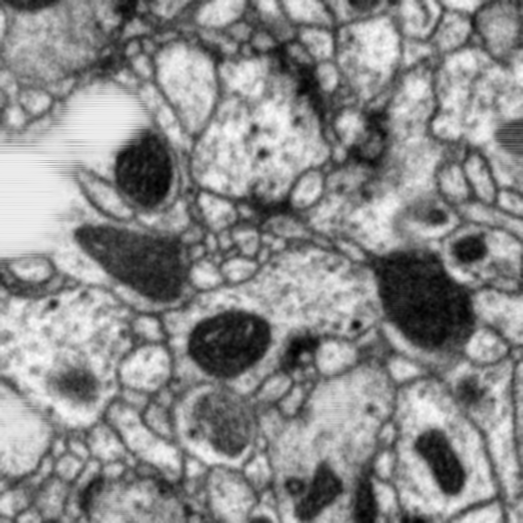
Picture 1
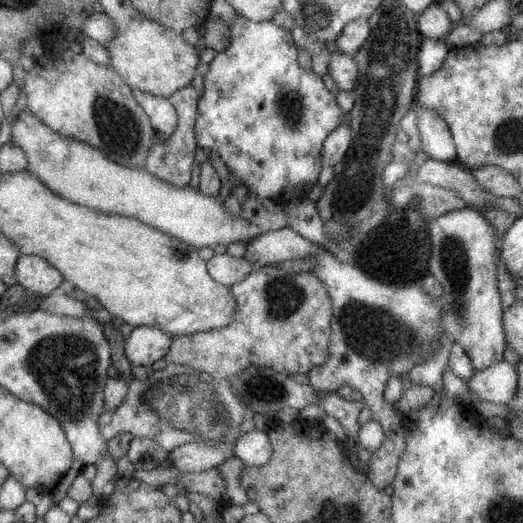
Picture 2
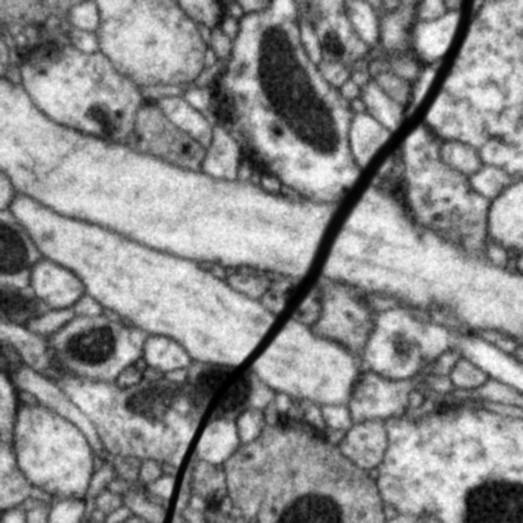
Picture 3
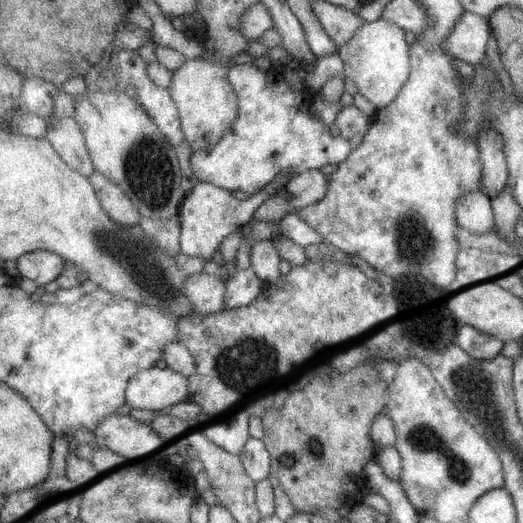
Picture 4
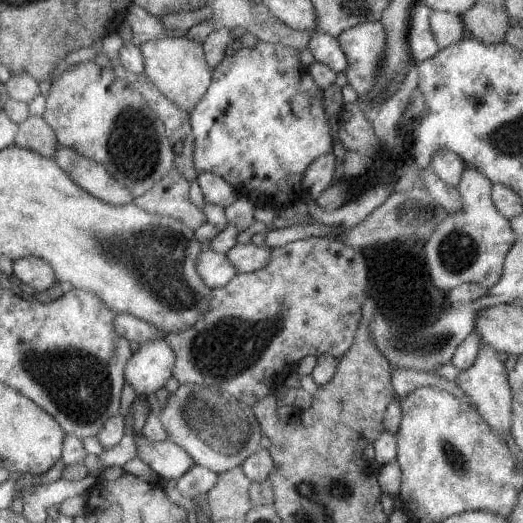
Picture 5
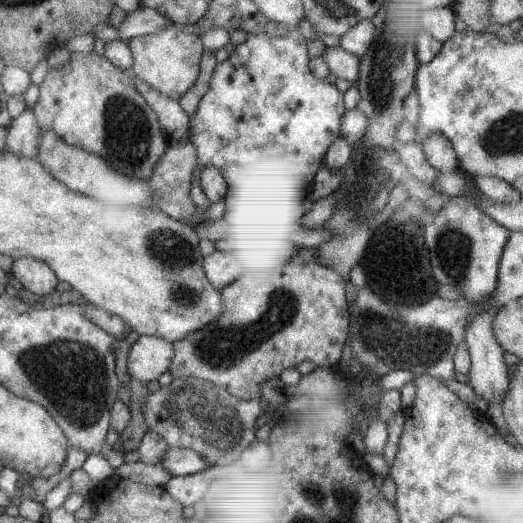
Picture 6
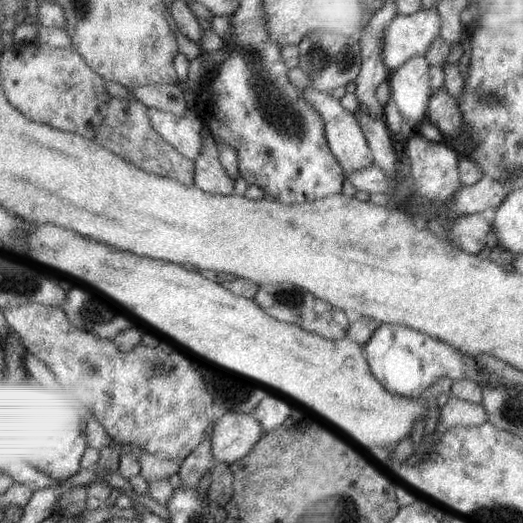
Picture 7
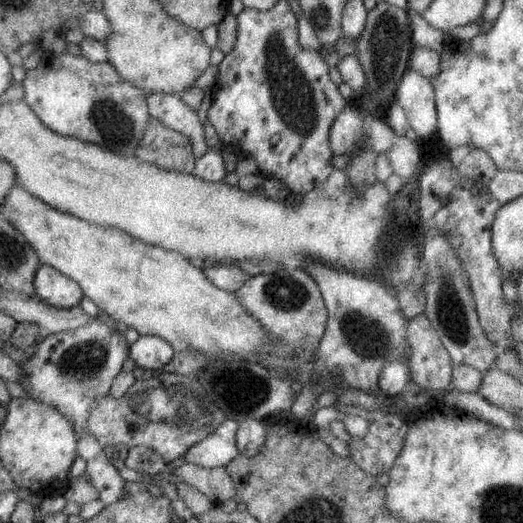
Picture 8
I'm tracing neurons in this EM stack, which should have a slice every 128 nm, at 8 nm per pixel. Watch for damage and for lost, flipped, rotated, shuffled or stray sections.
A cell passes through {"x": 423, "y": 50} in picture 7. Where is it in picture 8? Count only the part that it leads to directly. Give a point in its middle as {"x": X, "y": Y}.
{"x": 447, "y": 11}

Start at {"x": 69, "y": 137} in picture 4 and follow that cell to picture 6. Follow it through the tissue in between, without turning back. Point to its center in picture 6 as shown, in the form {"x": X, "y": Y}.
{"x": 25, "y": 137}

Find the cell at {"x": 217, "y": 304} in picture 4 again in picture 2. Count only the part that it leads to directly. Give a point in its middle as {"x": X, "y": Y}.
{"x": 228, "y": 269}

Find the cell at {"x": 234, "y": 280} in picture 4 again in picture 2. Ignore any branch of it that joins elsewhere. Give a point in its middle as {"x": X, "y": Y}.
{"x": 377, "y": 332}

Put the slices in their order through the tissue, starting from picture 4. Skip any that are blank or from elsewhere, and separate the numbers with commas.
4, 1, 5, 6, 2, 8, 3, 7

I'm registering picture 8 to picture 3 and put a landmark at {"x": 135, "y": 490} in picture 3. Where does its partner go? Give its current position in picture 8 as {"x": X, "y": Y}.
{"x": 119, "y": 482}

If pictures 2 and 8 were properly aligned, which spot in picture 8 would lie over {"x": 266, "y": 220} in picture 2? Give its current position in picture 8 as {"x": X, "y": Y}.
{"x": 266, "y": 216}

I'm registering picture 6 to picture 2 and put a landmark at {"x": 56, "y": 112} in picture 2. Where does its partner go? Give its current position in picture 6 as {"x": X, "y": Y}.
{"x": 60, "y": 111}

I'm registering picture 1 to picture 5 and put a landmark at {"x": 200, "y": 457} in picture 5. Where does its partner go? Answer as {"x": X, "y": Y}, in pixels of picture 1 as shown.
{"x": 200, "y": 452}

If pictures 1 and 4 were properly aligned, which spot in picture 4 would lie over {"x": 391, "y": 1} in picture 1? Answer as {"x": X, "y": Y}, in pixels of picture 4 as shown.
{"x": 395, "y": 3}

